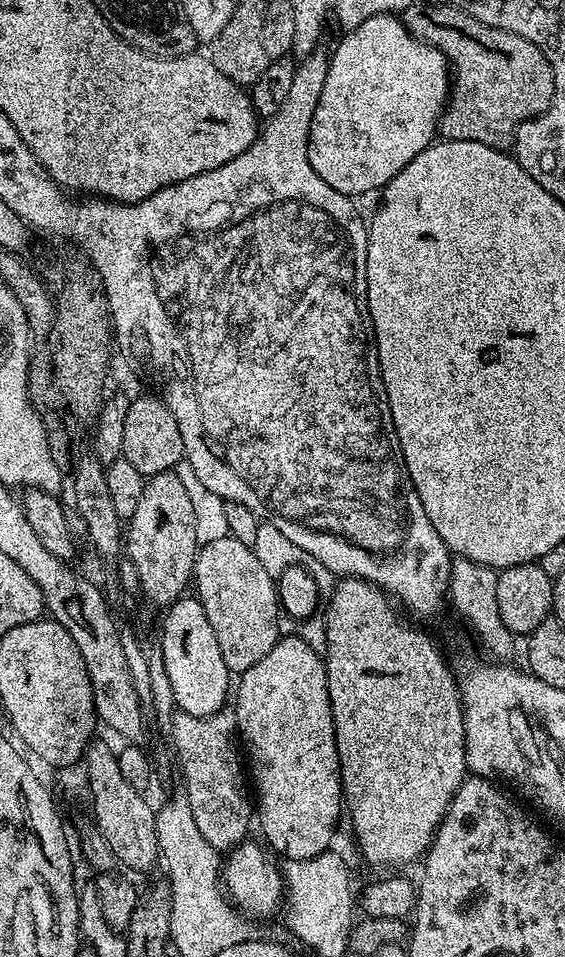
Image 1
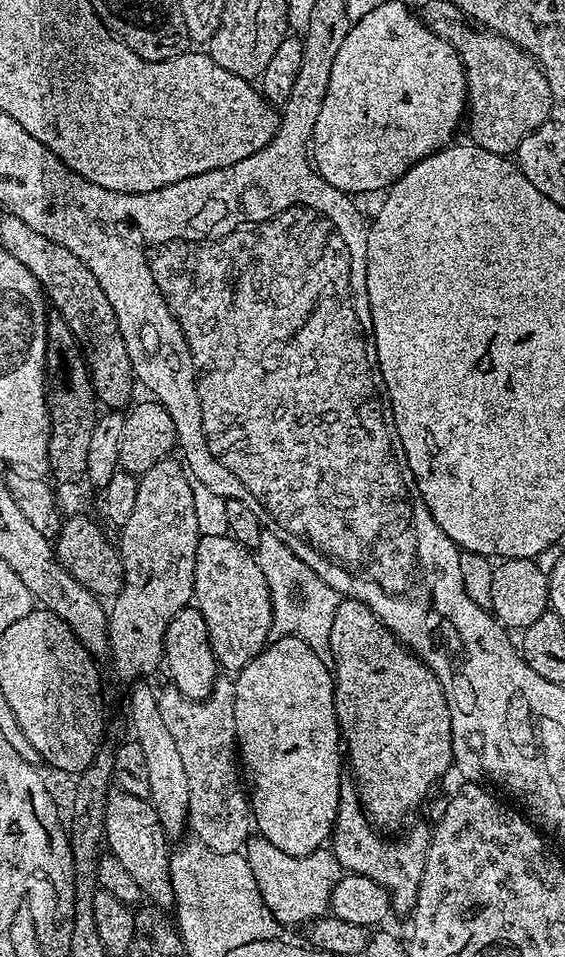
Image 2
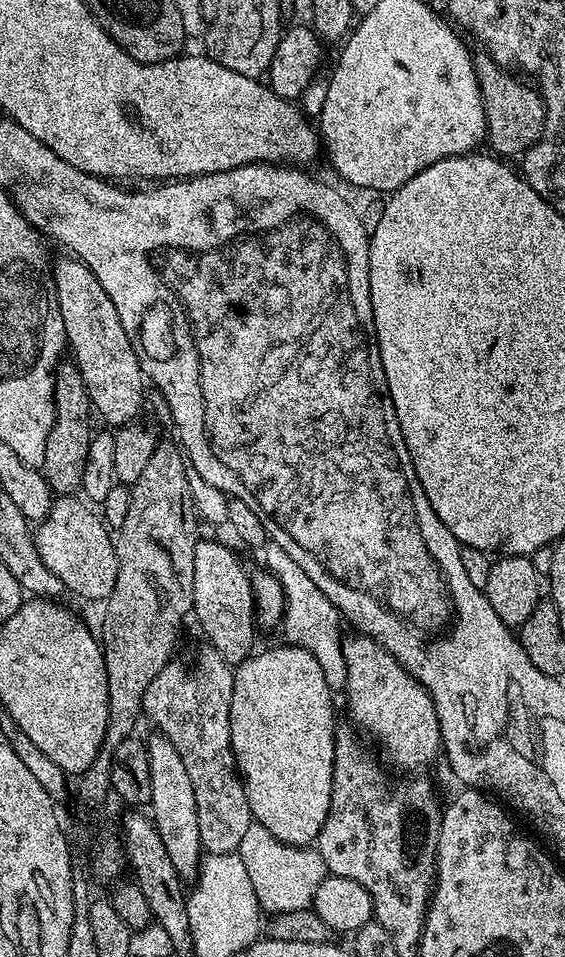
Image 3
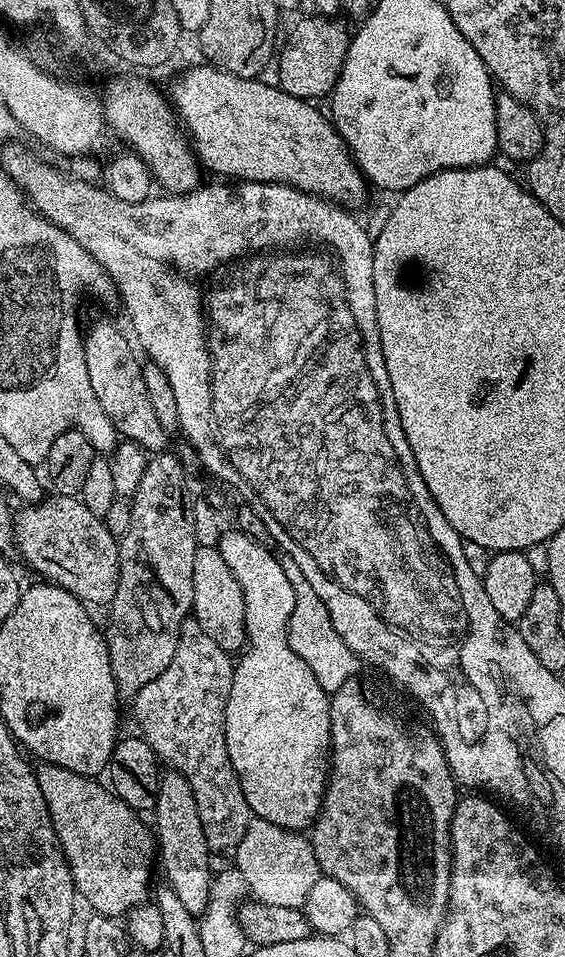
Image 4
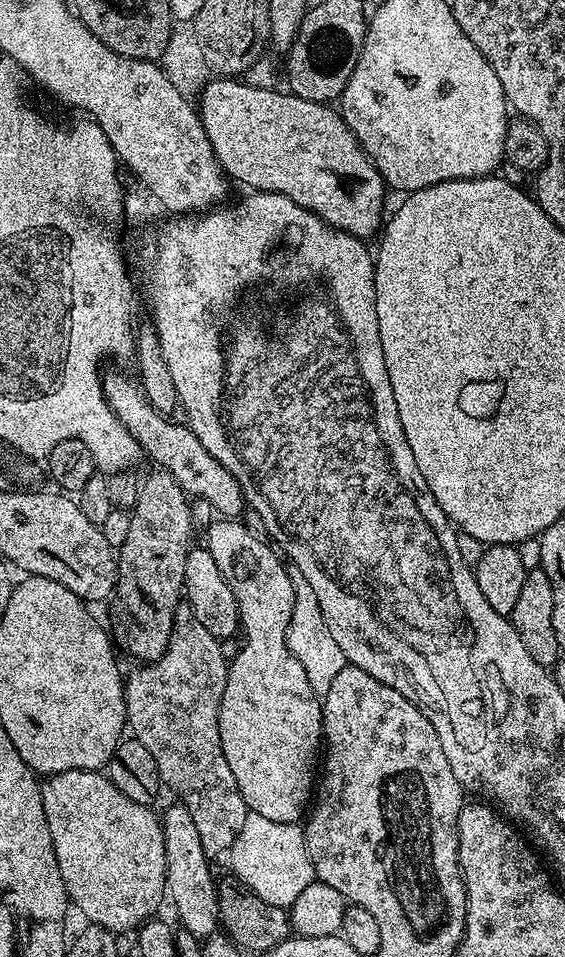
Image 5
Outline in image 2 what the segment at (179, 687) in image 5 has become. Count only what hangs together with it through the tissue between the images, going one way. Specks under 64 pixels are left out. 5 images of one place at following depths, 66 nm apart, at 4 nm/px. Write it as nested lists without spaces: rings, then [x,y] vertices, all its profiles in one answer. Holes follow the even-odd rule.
[[[217,679],[212,692],[204,700],[188,700],[176,689],[168,686],[158,695],[158,711],[162,713],[166,727],[178,745],[182,762],[186,765],[186,778],[190,781],[190,806],[188,807],[188,828],[191,835],[201,840],[210,850],[220,854],[239,852],[247,845],[254,821],[250,815],[250,796],[240,785],[242,768],[238,763],[238,745],[236,742],[236,723],[234,722],[235,683],[231,679]]]

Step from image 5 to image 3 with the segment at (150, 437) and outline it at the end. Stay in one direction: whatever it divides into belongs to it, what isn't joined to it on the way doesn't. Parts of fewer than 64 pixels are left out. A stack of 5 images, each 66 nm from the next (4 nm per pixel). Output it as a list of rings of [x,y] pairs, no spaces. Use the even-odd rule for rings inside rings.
[[[67,259],[57,264],[55,261],[51,265],[67,347],[76,355],[74,363],[82,374],[82,382],[86,382],[95,415],[97,412],[106,423],[112,424],[108,426],[131,424],[139,417],[136,415],[146,408],[144,371],[134,354],[130,338],[126,338],[126,330],[122,330],[122,318],[118,318],[118,310],[114,310],[110,294],[102,290],[102,282],[94,278],[94,274],[81,260]]]

